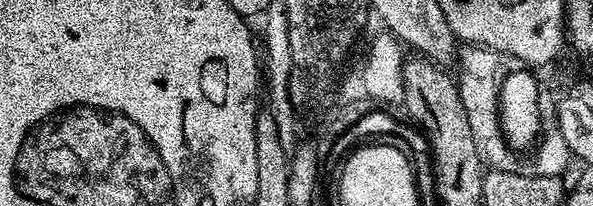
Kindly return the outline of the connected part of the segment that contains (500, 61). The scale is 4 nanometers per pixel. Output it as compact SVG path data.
M464 45L458 51L458 67L468 67L468 75L458 75L458 86L462 105L466 109L466 117L470 121L470 133L474 137L474 145L480 154L480 162L488 171L502 173L523 173L526 175L545 175L560 177L565 173L568 162L573 162L574 156L567 147L566 141L559 131L552 129L547 136L535 144L536 160L520 159L521 152L508 143L500 124L500 108L496 106L496 83L500 83L500 75L504 75L504 67L515 67L517 60L501 51L491 51L488 47L479 45Z

